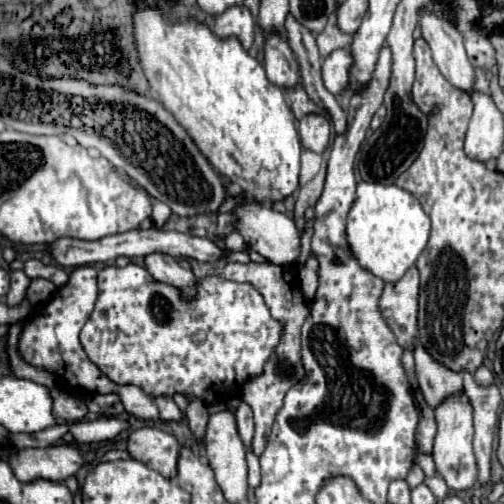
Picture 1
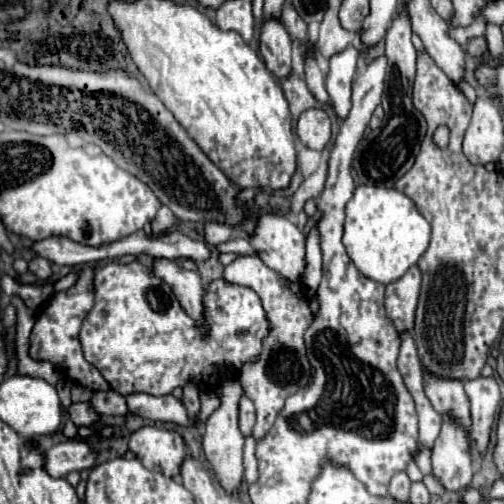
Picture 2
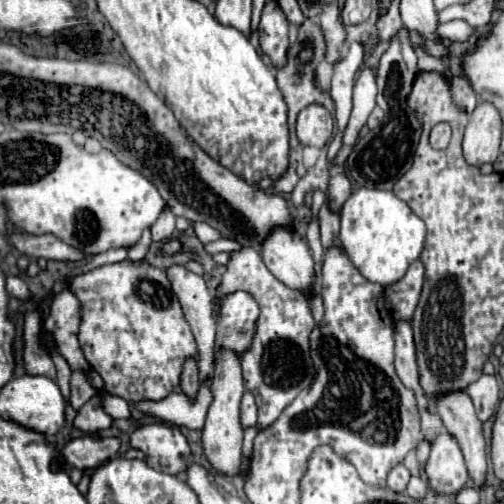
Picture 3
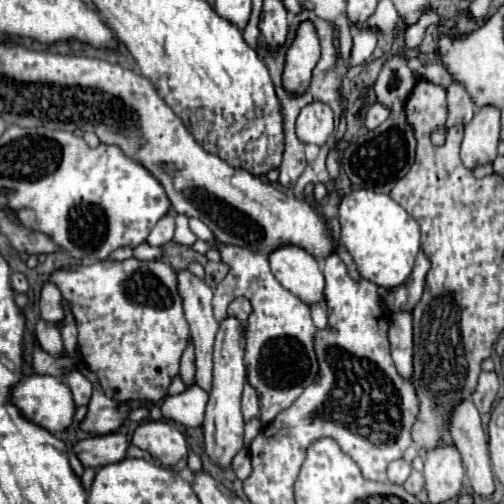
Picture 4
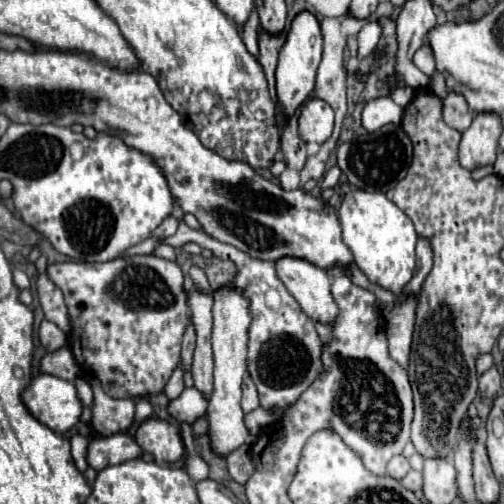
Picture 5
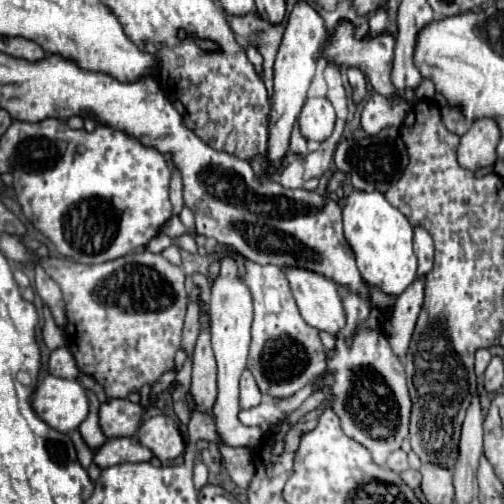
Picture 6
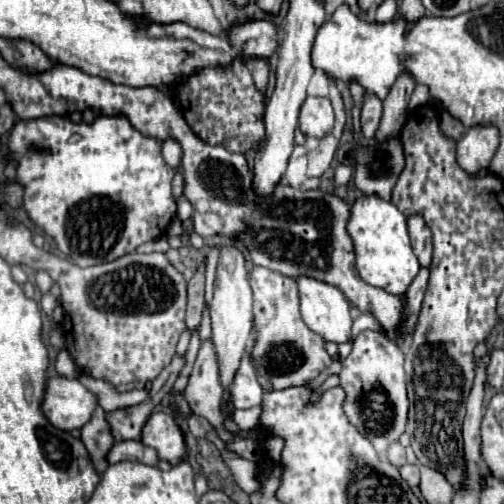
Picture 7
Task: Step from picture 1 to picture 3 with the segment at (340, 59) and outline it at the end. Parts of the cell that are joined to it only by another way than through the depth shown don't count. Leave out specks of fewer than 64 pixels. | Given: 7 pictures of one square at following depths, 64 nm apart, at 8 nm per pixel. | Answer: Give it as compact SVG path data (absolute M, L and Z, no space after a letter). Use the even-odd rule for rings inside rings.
M352 42L348 46L348 54L334 64L332 84L330 84L330 96L336 106L336 120L338 120L338 134L328 146L328 160L334 160L342 146L342 134L348 124L348 116L352 110L352 86L356 80L356 74L364 60L364 46L358 42Z

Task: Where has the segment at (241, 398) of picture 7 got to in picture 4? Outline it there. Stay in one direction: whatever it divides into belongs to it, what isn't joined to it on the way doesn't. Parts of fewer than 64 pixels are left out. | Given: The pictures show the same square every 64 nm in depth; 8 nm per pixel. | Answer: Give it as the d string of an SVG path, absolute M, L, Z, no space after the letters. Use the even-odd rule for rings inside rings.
M250 384L244 386L244 394L242 394L242 414L244 414L244 420L252 420L252 418L258 418L258 396L256 396L256 390L250 388Z

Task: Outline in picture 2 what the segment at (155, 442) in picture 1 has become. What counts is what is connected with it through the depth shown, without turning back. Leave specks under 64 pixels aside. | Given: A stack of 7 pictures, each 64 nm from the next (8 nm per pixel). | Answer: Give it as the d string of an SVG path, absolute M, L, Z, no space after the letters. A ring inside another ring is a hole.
M144 426L132 432L128 448L146 468L160 470L168 478L180 474L180 464L188 454L178 432L158 426Z

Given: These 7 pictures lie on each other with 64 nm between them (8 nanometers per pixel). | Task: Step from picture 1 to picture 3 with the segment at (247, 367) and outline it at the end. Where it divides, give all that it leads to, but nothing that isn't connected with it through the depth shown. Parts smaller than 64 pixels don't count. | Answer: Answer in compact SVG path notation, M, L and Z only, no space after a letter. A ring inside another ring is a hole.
M116 262L90 270L70 280L68 286L80 298L80 332L78 340L88 364L102 376L104 392L120 396L128 402L140 400L162 400L174 386L180 384L180 374L188 358L196 360L196 342L192 330L182 314L180 302L174 296L170 282L162 268L154 268L146 262ZM236 290L213 300L218 304L216 316L216 352L232 350L236 356L248 352L256 334L260 308L250 292Z

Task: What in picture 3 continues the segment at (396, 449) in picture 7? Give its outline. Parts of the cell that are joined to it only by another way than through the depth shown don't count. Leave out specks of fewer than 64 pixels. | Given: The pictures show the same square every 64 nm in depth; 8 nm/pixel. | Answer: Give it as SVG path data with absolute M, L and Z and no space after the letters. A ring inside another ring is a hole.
M398 464L392 468L392 472L388 474L388 488L392 492L404 492L406 486L408 486L408 480L410 480L410 472L406 470L404 464Z

